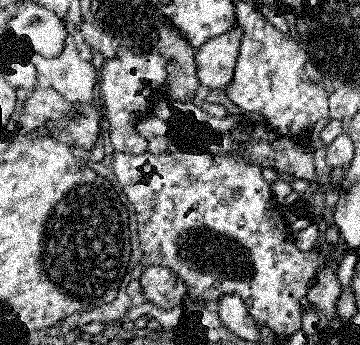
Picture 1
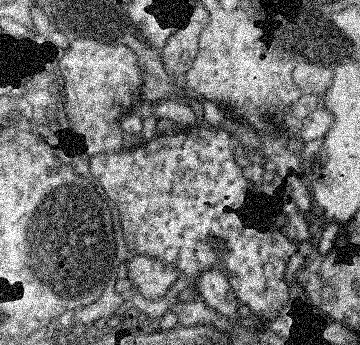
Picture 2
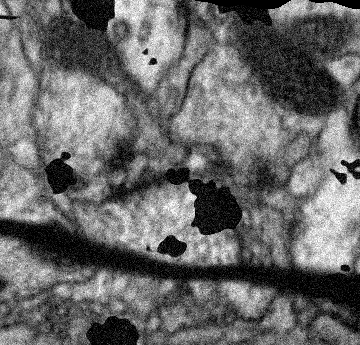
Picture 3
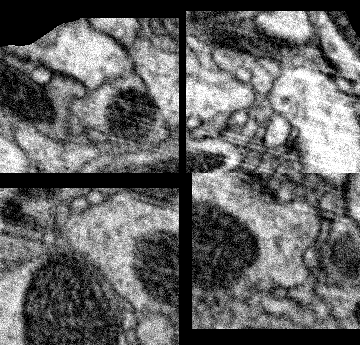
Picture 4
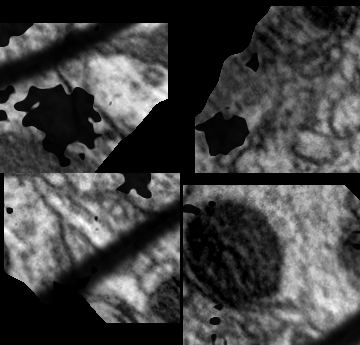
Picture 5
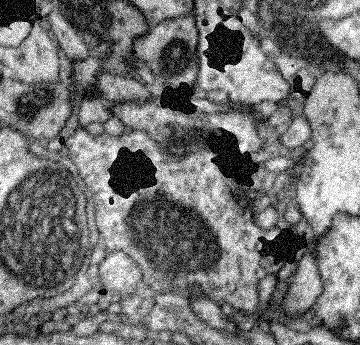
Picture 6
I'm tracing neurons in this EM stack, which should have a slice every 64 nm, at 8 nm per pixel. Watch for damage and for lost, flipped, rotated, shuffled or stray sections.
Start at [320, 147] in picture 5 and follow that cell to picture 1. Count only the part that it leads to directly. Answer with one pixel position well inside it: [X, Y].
[231, 310]

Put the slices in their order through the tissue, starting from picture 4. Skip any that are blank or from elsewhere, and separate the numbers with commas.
4, 6, 1, 2, 3, 5

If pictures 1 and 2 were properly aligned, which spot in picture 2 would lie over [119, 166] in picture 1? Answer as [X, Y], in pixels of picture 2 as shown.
[93, 165]

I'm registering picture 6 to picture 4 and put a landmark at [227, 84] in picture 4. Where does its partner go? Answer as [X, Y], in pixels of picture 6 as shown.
[267, 73]

